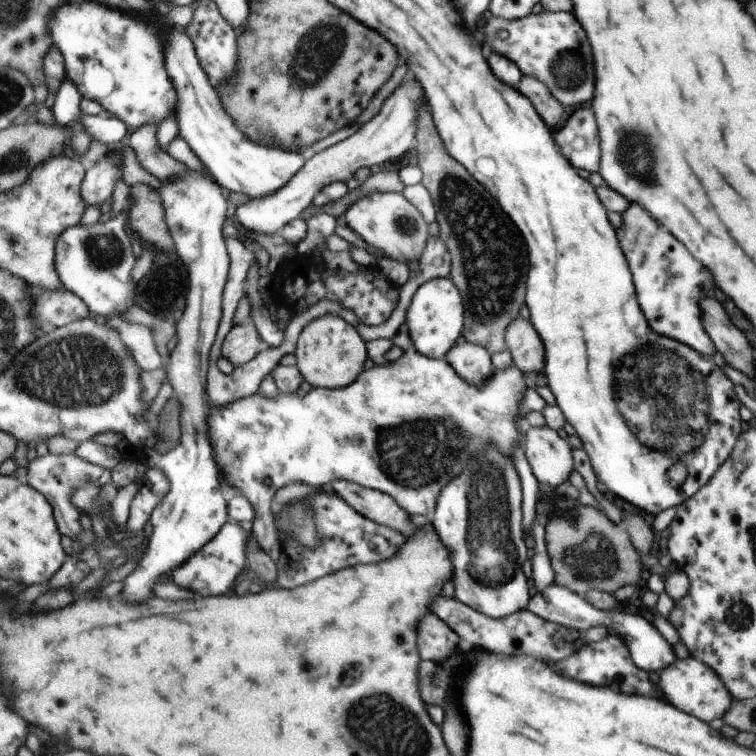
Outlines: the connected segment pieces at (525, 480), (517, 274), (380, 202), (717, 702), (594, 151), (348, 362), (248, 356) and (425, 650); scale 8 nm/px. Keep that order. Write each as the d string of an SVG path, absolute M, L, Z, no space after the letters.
M521 446L513 452L510 458L517 471L519 480L521 480L521 512L523 512L523 520L520 522L521 528L523 528L524 533L529 533L532 522L535 520L534 508L538 503L538 498L542 490L535 480Z
M425 104L417 114L414 137L416 165L422 172L420 183L427 189L435 209L437 237L445 243L450 254L448 277L462 292L465 302L462 337L465 342L479 345L490 354L503 352L506 328L519 318L519 304L523 304L525 296L525 242L493 196L489 196L485 188L475 182L475 177L446 151Z
M371 193L357 199L341 215L340 222L381 256L405 264L421 259L429 236L428 226L421 213L403 198L402 193Z
M695 657L676 659L669 667L657 672L659 676L659 690L663 692L665 700L671 700L675 708L683 708L683 712L691 712L691 716L699 716L703 722L711 722L722 718L734 702L730 691L722 683L722 679L712 668Z
M590 106L570 111L566 123L556 132L555 140L570 164L589 173L597 172L600 148L596 120Z
M329 313L310 320L301 329L293 354L296 358L295 366L310 386L338 389L353 383L357 374L363 370L367 350L357 328L340 316Z
M246 320L240 326L233 327L222 346L222 357L218 367L224 373L231 374L238 366L251 362L263 347L254 321Z
M427 613L421 622L417 628L418 655L423 656L423 660L443 662L457 650L460 638L433 613Z

